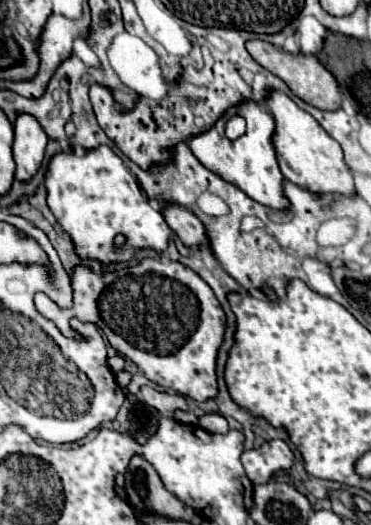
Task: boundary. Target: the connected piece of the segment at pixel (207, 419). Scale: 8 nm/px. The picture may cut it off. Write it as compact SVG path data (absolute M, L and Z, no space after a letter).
M205 414L199 418L199 426L211 434L227 434L229 426L221 414Z

